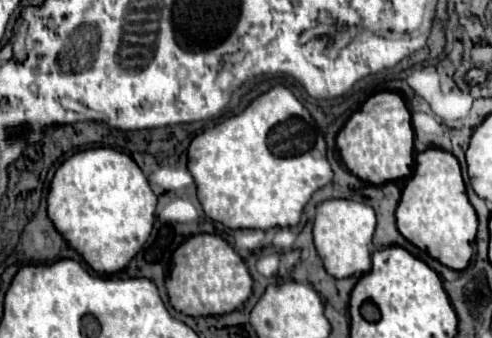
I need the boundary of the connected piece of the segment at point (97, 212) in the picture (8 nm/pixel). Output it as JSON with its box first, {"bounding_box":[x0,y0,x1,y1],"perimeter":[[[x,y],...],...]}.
{"bounding_box":[47,149,157,273],"perimeter":[[[85,149],[65,159],[53,175],[47,213],[55,229],[97,273],[117,273],[139,253],[155,221],[157,197],[137,163],[115,149]]]}

